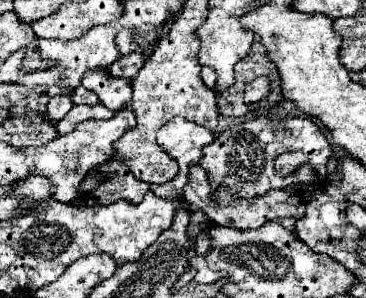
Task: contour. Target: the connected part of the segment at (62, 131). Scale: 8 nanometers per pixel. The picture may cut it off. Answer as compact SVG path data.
M96 103L96 105L74 105L66 117L58 123L58 135L66 135L70 133L78 123L82 121L88 121L88 119L110 119L112 111L106 109L102 103Z

